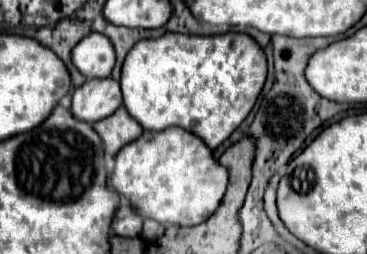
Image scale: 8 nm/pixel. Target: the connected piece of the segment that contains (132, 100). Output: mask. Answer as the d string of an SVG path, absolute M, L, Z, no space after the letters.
M166 32L160 38L140 40L126 56L122 66L122 94L124 106L130 116L136 118L144 130L164 130L168 126L180 126L200 136L212 150L220 146L250 114L256 98L260 96L268 74L268 62L258 42L244 32L226 32L216 36L176 34Z

